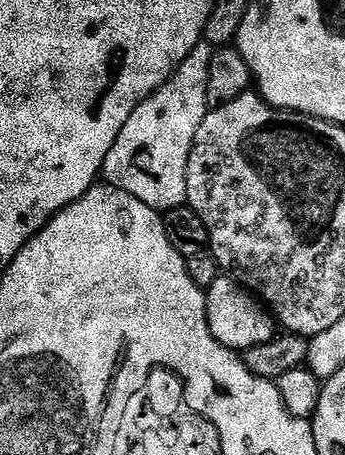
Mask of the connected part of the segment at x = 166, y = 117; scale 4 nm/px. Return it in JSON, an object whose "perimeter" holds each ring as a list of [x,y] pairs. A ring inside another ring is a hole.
{"perimeter":[[[209,43],[197,45],[174,74],[129,114],[129,122],[117,134],[117,142],[113,142],[113,150],[109,150],[103,163],[101,176],[106,183],[141,198],[145,206],[160,214],[187,203],[187,163],[197,130],[209,111],[209,66],[215,52]]]}

